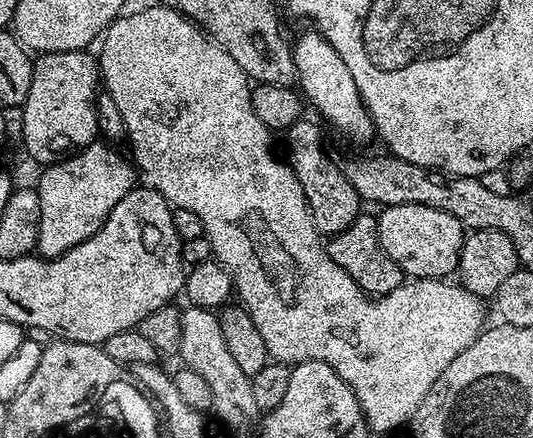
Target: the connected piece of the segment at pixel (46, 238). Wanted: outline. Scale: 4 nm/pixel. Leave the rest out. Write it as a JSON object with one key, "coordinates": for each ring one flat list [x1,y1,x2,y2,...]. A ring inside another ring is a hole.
{"coordinates":[[95,142,59,160,57,164,41,169,42,177,39,178,38,184,36,183,36,191,40,198,37,255,43,258,62,256,68,250,80,246,80,242,95,236,97,232,102,231,104,222,108,218,108,214,112,214,116,202,120,202,120,198,124,198,124,194,128,194,136,187,135,165,127,157,126,161,114,148,117,147,106,142]]}

